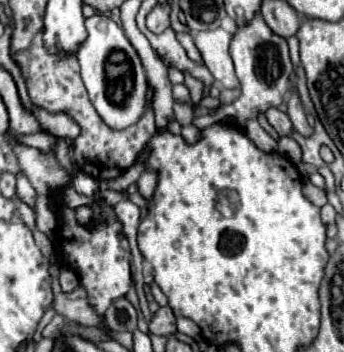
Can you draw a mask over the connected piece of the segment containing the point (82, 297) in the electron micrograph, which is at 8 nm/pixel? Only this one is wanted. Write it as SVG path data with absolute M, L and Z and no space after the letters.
M51 270L53 280L53 310L61 314L63 318L83 324L83 326L99 326L103 320L93 312L93 308L87 302L87 294L81 286L77 286L73 292L61 292L59 286L59 270Z

